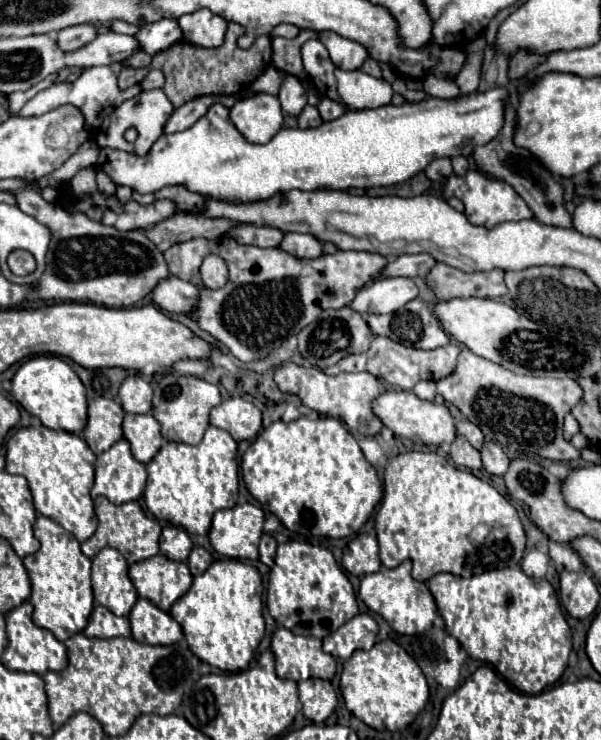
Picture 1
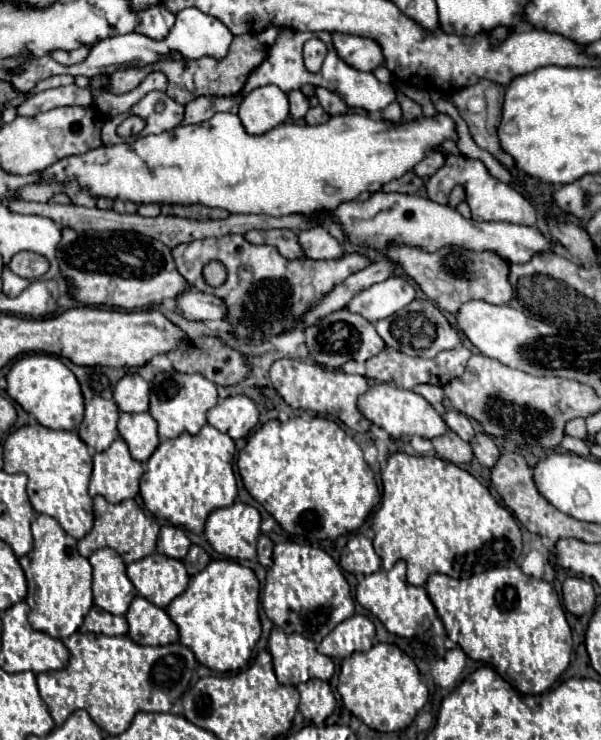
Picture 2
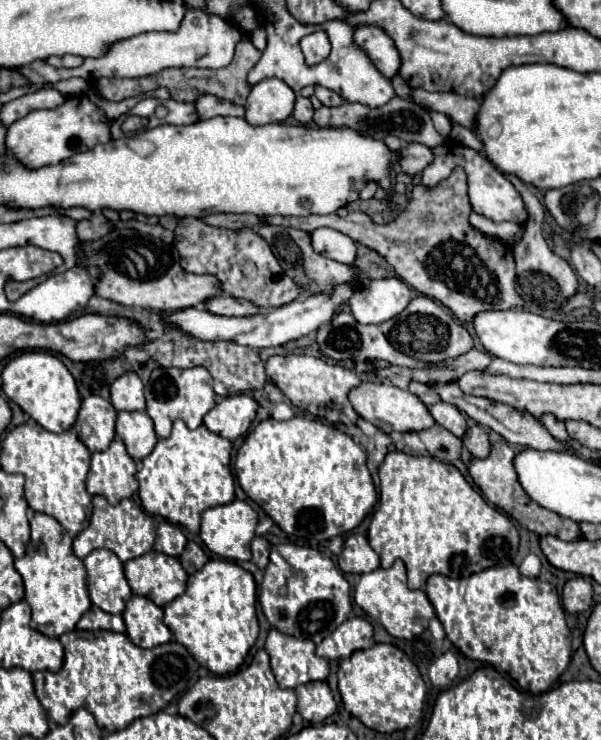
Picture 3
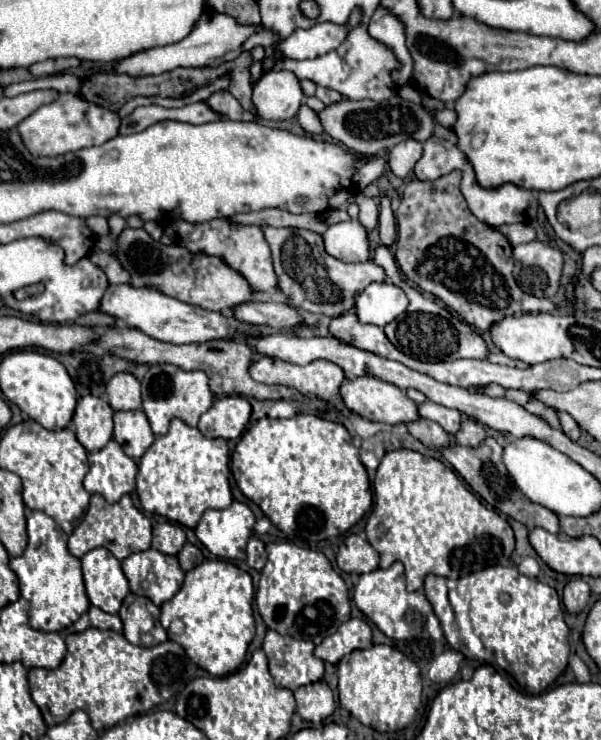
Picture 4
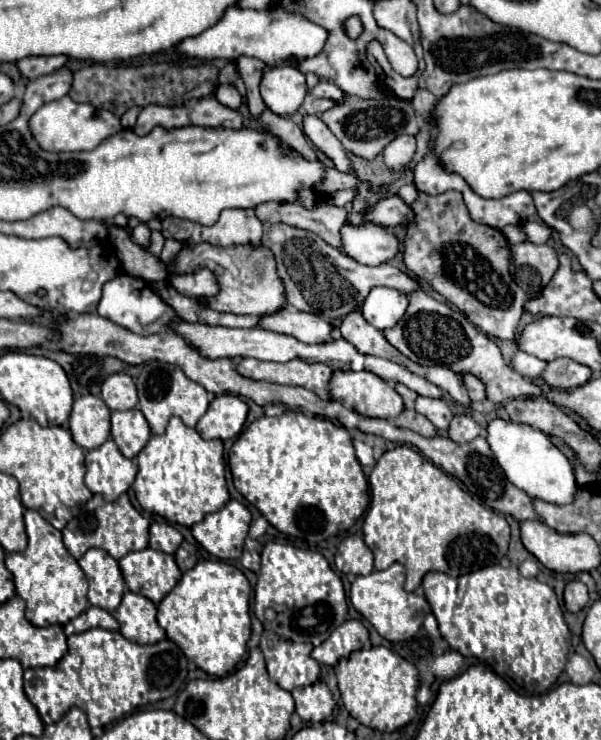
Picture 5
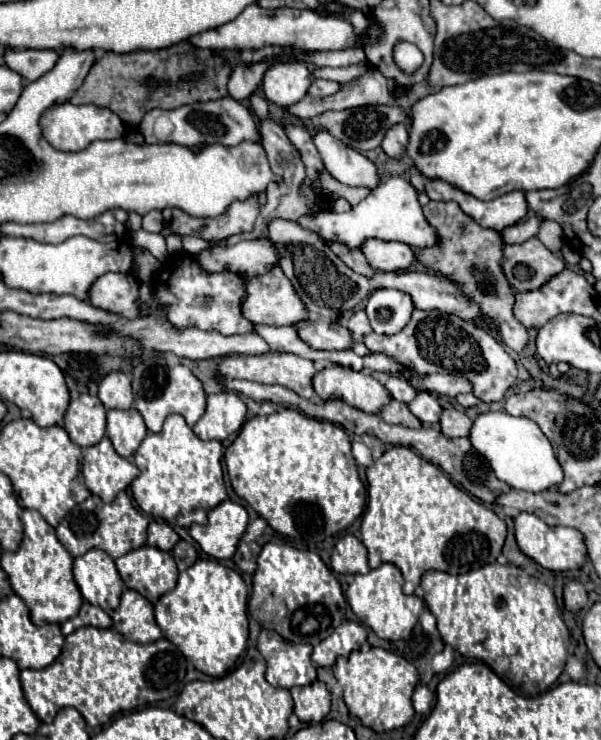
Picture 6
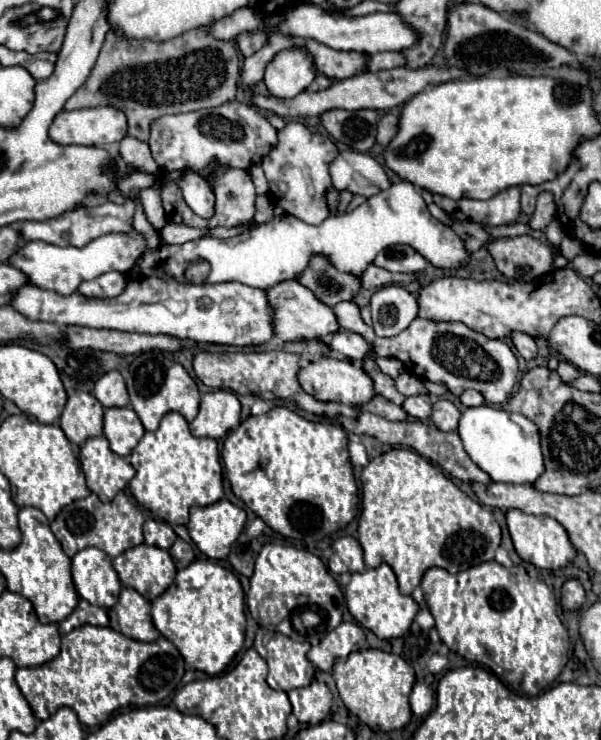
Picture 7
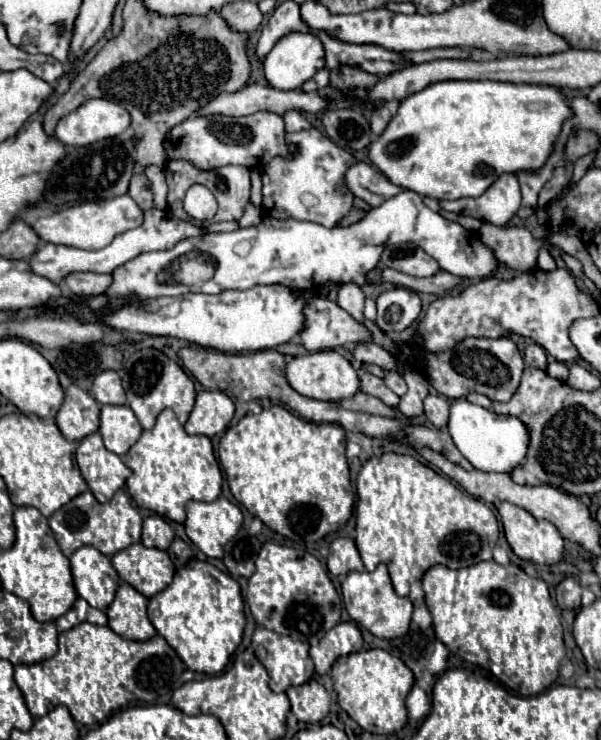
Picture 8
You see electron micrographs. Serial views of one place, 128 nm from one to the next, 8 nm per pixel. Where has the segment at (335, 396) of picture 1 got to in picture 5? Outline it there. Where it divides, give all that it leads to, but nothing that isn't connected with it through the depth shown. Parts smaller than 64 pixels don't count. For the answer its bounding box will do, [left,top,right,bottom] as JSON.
[236,358,332,398]

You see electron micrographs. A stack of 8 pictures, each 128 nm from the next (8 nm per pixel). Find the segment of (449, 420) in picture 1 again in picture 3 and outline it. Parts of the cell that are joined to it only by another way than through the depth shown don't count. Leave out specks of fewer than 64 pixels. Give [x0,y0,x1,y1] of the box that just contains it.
[348,380,434,434]

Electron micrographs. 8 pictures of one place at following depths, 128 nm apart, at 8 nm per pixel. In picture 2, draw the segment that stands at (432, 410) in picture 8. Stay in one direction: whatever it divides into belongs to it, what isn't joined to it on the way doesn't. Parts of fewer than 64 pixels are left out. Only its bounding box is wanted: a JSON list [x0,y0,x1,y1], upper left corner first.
[470,432,500,468]

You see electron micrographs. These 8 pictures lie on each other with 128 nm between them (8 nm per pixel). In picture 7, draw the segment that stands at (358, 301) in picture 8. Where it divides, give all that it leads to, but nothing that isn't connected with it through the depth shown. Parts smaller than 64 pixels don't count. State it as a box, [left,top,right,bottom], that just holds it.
[334,302,518,404]

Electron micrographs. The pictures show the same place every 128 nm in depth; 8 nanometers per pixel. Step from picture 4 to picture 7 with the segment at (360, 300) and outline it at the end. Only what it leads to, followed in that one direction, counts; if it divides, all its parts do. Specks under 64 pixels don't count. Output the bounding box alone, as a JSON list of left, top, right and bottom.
[372,286,418,336]

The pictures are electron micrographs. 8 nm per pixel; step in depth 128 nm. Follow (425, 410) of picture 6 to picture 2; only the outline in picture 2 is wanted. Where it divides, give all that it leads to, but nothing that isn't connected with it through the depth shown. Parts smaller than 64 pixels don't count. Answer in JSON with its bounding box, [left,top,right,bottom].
[442,410,474,442]

